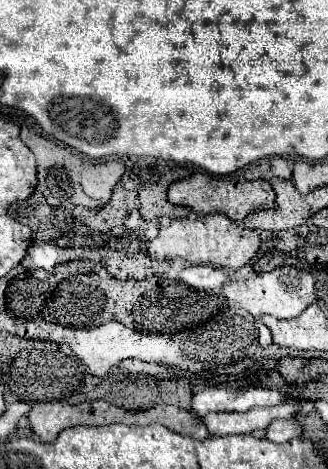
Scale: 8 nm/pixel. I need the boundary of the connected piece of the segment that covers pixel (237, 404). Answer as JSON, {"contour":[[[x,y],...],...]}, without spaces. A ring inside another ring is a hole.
{"contour":[[[251,387],[240,391],[226,391],[223,388],[206,389],[192,399],[192,407],[198,417],[204,417],[208,411],[248,411],[256,405],[280,405],[280,403],[298,403],[290,395],[284,395],[274,389]]]}

